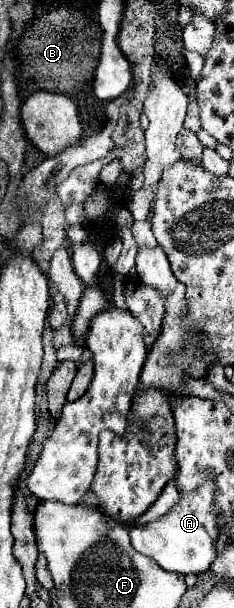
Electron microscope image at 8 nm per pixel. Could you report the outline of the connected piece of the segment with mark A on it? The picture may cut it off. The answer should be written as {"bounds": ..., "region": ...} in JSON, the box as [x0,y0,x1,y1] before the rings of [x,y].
{"bounds":[131,478,217,574],"region":[[[209,478],[193,494],[181,494],[181,502],[169,516],[155,520],[147,526],[131,526],[131,544],[137,552],[153,558],[161,568],[179,574],[203,574],[215,560],[217,510],[213,508],[213,480]]]}

